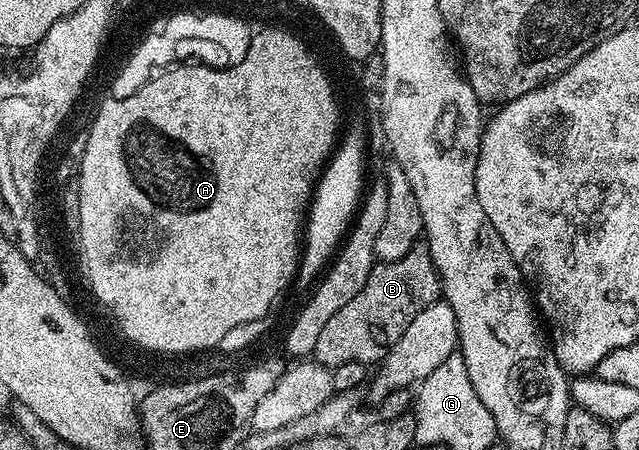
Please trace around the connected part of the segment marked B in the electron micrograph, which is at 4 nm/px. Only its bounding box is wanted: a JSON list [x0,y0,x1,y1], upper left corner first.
[314,246,440,368]

